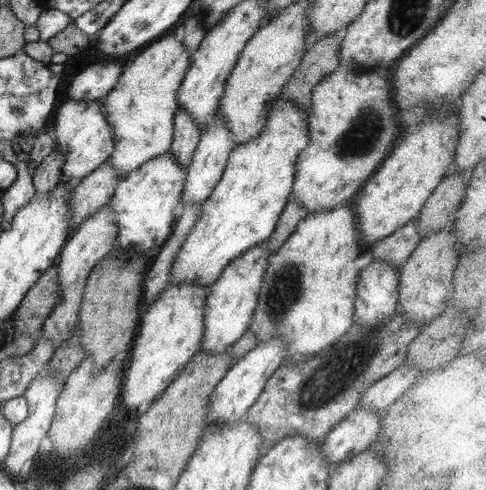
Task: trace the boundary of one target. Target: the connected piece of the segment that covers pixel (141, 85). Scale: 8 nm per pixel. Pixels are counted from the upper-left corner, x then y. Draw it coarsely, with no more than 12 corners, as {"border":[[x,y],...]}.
{"border":[[167,33],[100,101],[120,179],[170,150],[190,53]]}

